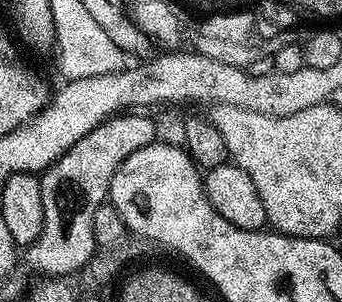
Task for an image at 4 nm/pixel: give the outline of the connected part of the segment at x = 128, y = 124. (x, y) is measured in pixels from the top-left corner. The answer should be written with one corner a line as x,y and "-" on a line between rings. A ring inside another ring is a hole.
118,113
112,119
104,119
87,137
79,137
65,155
40,172
43,233
23,255
23,263
31,270
42,271
40,274
45,277
69,277
65,275
80,267
88,268
89,258
98,248
91,220
95,209
106,202
114,172
131,153
158,142
157,127
145,115
148,114

